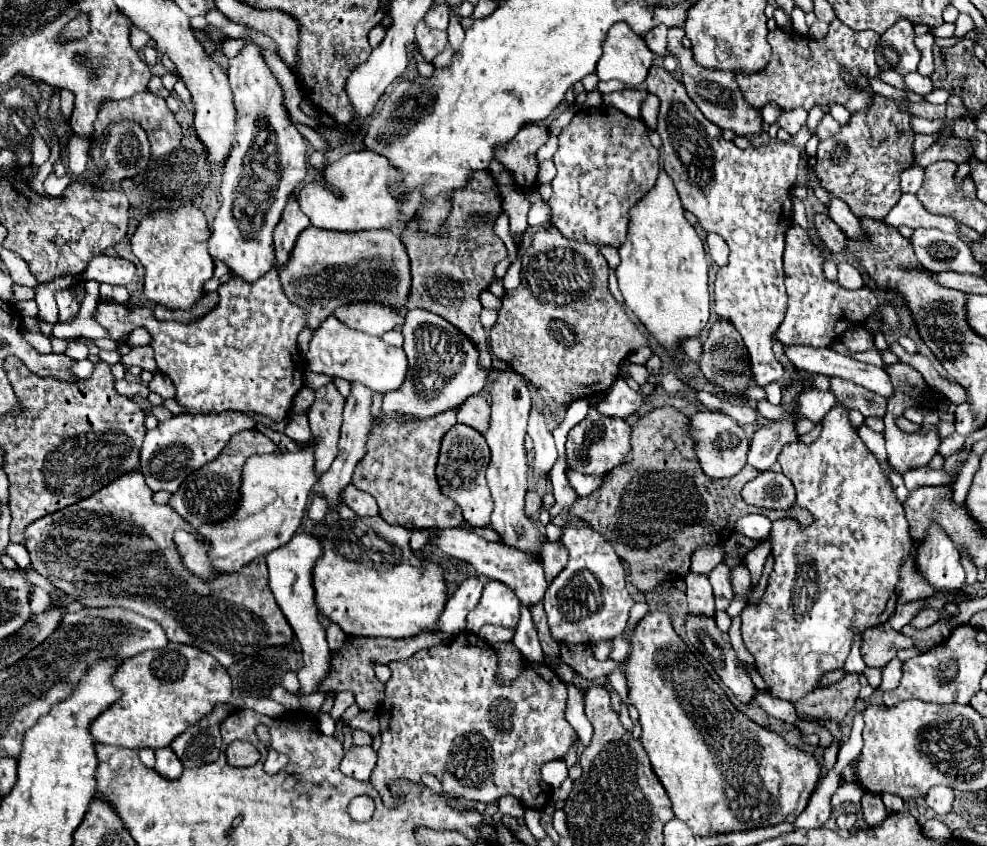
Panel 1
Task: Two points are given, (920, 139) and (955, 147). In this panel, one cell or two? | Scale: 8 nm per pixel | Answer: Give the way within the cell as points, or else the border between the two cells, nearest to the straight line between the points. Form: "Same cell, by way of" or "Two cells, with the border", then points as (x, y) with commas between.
Two cells, with the border (916, 155), (931, 148), (931, 146), (933, 146), (933, 144), (935, 144), (937, 140)

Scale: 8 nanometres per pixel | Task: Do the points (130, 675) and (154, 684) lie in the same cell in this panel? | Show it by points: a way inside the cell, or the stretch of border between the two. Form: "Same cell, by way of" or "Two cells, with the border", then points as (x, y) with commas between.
Same cell, by way of (138, 672)

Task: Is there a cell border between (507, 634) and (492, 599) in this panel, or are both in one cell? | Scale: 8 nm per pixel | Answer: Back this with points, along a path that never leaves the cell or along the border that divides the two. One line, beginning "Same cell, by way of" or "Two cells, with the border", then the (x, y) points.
Two cells, with the border (477, 636), (478, 633), (481, 631), (481, 628), (483, 626), (486, 626), (487, 624), (516, 629)

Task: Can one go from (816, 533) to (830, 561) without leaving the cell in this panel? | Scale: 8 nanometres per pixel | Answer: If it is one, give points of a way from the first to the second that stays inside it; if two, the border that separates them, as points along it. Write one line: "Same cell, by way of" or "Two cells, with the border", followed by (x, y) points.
Same cell, by way of (813, 551)

